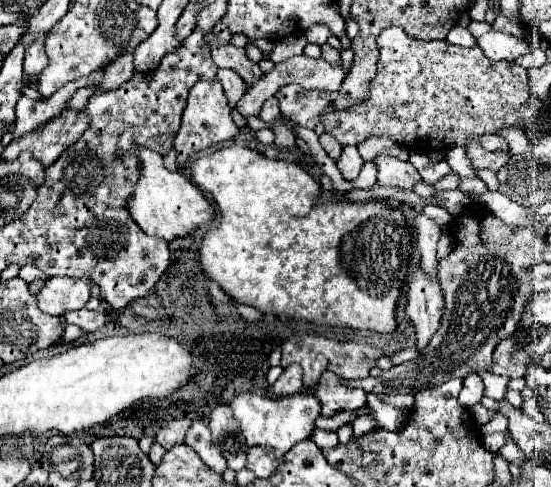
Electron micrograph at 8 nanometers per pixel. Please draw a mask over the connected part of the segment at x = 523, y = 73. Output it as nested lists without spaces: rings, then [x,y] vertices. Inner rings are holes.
[[[388,27],[378,37],[380,59],[376,63],[378,71],[370,83],[372,97],[348,111],[334,111],[322,117],[326,133],[334,135],[342,145],[358,145],[368,137],[392,137],[406,149],[420,153],[446,151],[452,145],[464,145],[470,137],[482,137],[490,133],[500,133],[504,127],[518,127],[518,111],[530,97],[528,71],[520,65],[508,61],[488,59],[480,47],[464,49],[454,47],[448,41],[416,41],[408,37],[400,27]]]

